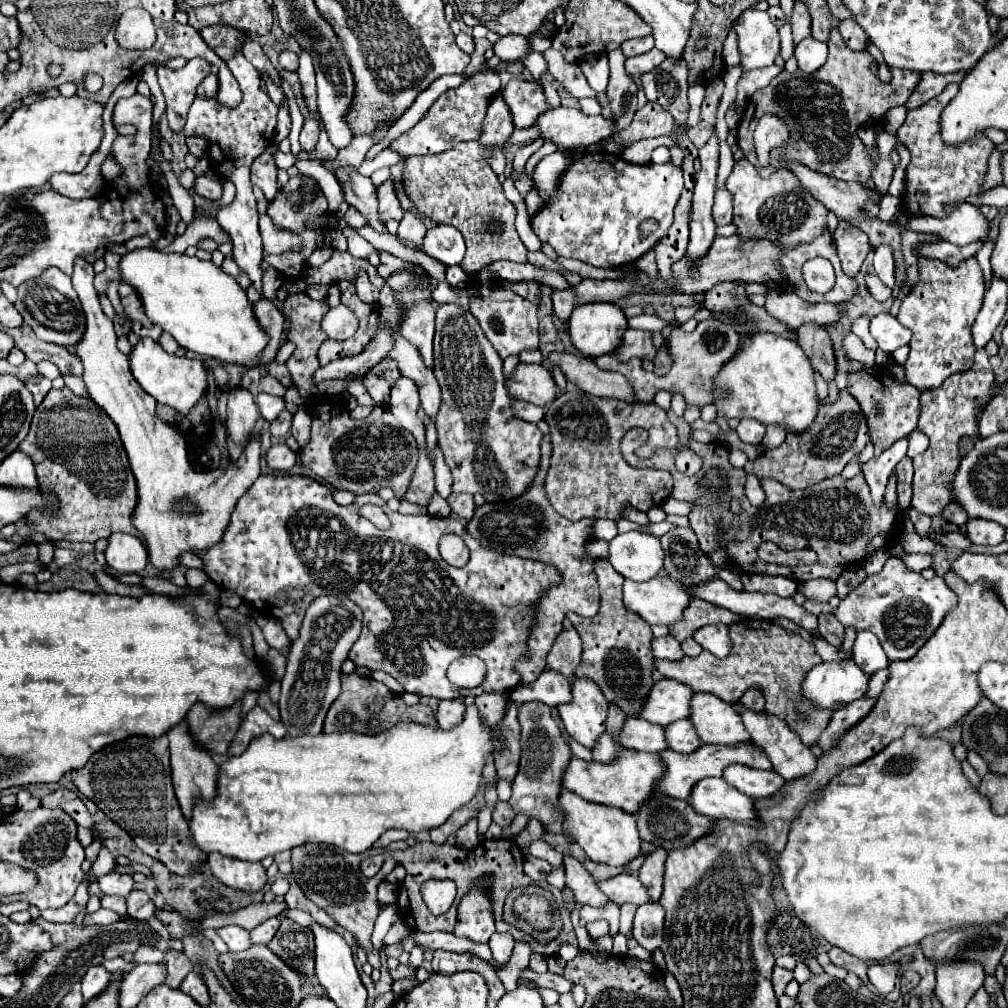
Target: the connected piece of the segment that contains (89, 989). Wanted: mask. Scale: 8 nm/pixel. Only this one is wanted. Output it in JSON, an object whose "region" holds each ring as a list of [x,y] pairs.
{"region":[[[96,965],[92,969],[88,969],[88,973],[82,977],[82,995],[86,1001],[92,1001],[96,997],[100,997],[106,987],[110,983],[110,973],[102,967],[102,965]]]}

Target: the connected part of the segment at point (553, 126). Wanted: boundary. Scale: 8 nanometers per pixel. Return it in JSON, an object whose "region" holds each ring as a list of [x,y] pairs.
{"region":[[[558,107],[536,121],[544,139],[552,139],[560,149],[588,147],[606,141],[614,133],[614,121],[608,117],[590,117],[578,109]]]}

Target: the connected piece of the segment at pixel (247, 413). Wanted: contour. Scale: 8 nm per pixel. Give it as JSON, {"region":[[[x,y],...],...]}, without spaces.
{"region":[[[232,389],[228,393],[228,437],[234,443],[246,443],[256,427],[258,405],[246,389]]]}

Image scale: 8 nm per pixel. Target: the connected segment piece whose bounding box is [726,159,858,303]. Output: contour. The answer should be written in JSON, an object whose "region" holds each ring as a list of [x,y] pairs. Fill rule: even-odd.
{"region":[[[740,159],[734,165],[734,171],[728,177],[726,187],[730,193],[734,193],[734,221],[732,223],[736,225],[736,235],[744,241],[768,239],[770,243],[774,243],[782,249],[776,265],[780,267],[780,271],[784,275],[784,279],[782,279],[784,291],[794,291],[798,297],[802,297],[806,301],[818,301],[818,303],[822,303],[822,301],[842,303],[842,301],[850,301],[854,295],[858,295],[858,283],[844,275],[844,271],[840,267],[840,259],[834,249],[832,235],[826,227],[828,209],[824,207],[824,203],[816,201],[808,193],[808,189],[802,187],[802,183],[798,181],[798,177],[792,171],[780,169],[776,173],[772,173],[768,179],[762,179],[758,175],[758,169],[748,159]],[[814,257],[824,257],[834,265],[836,285],[828,295],[812,293],[802,279],[802,265]]]}

